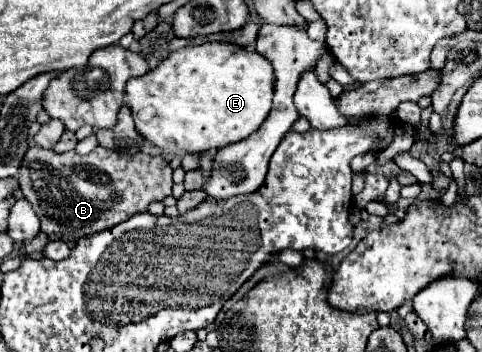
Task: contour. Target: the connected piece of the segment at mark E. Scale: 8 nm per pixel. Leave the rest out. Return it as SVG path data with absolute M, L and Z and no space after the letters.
M204 42L172 52L154 70L132 78L126 102L138 132L166 152L200 154L256 132L272 110L274 70L266 56L230 42Z

